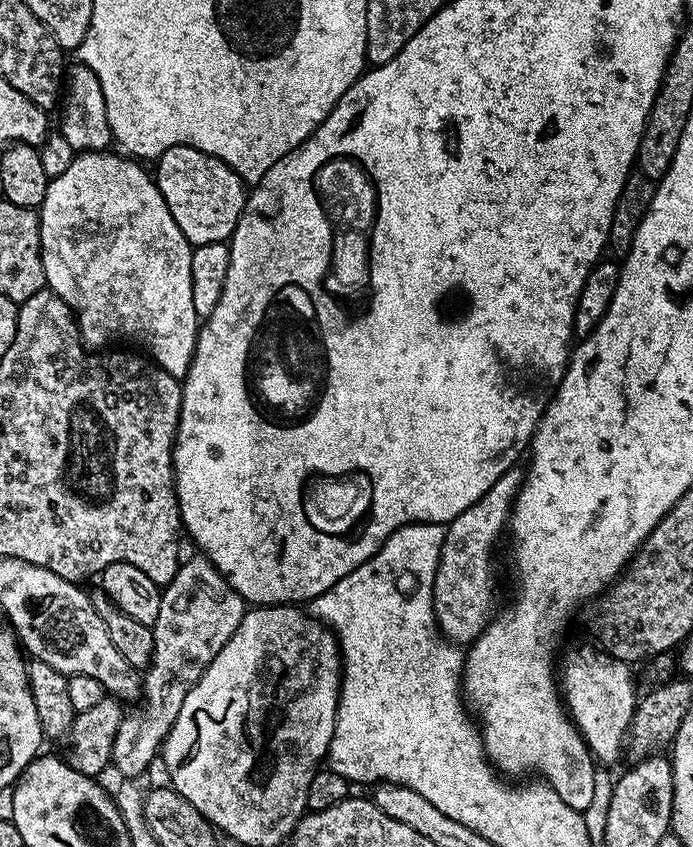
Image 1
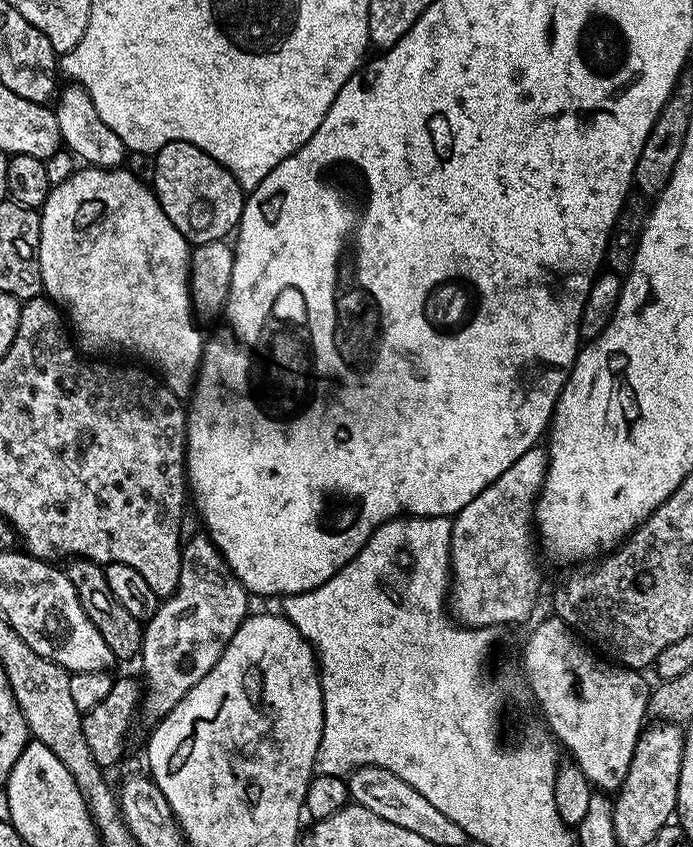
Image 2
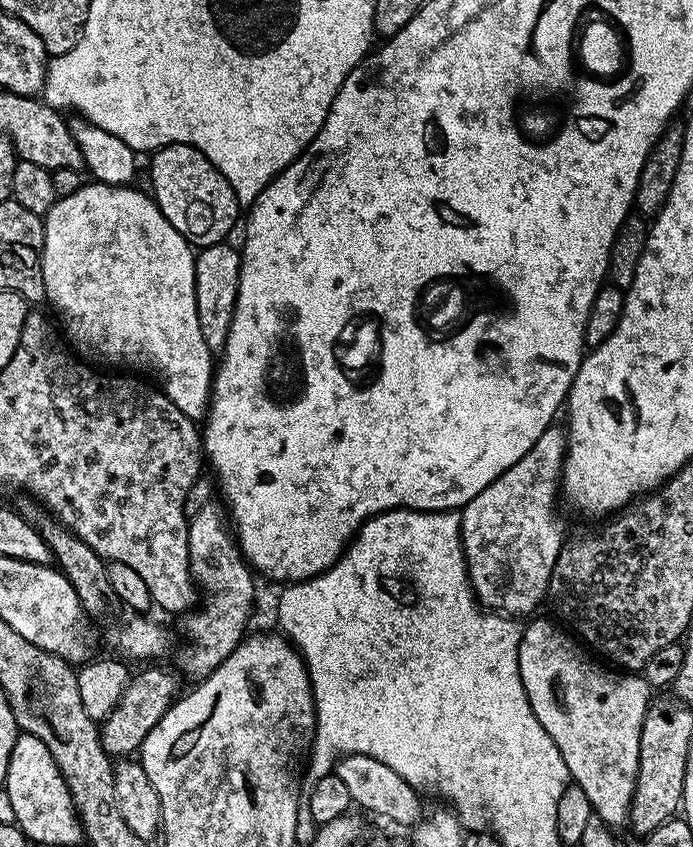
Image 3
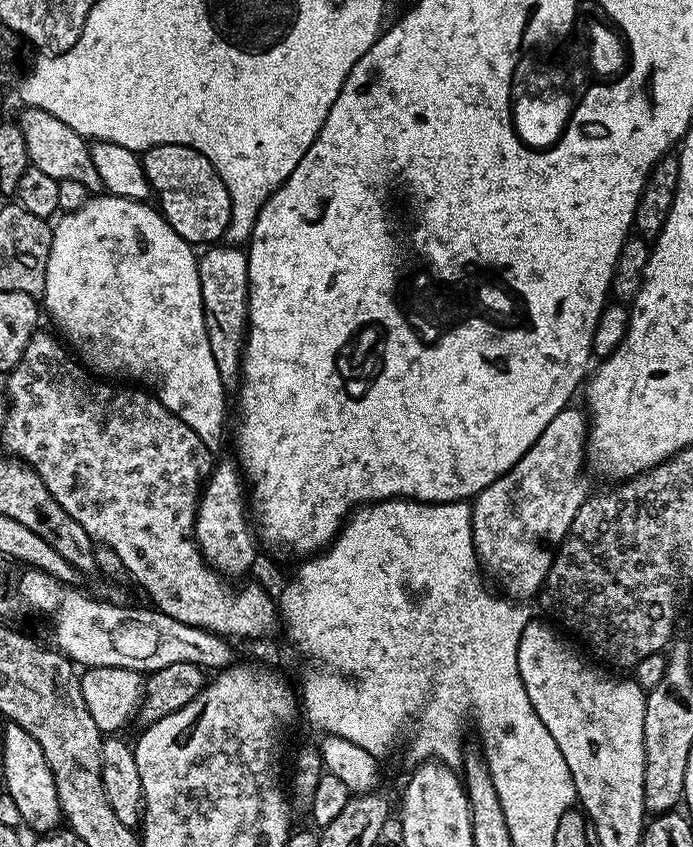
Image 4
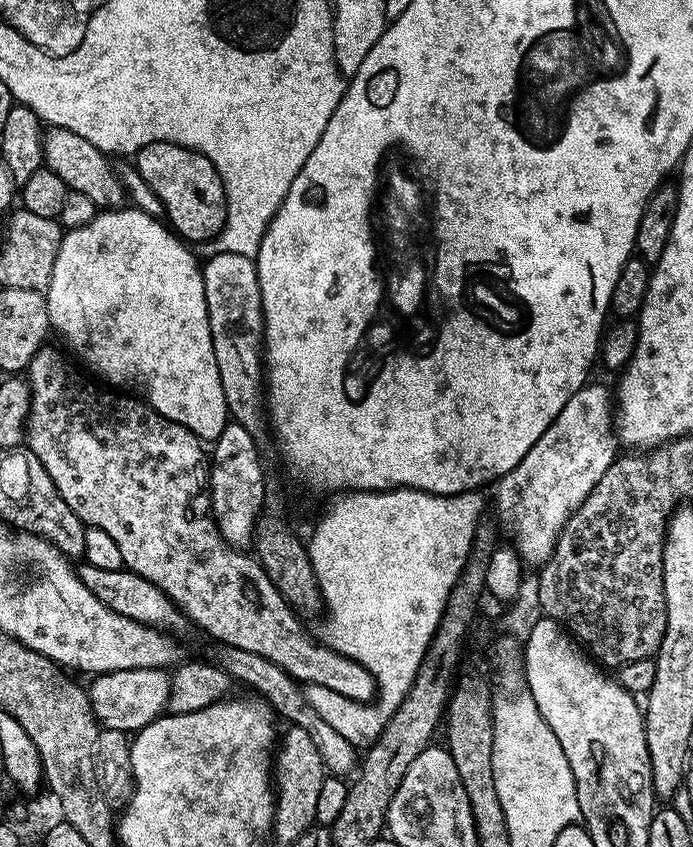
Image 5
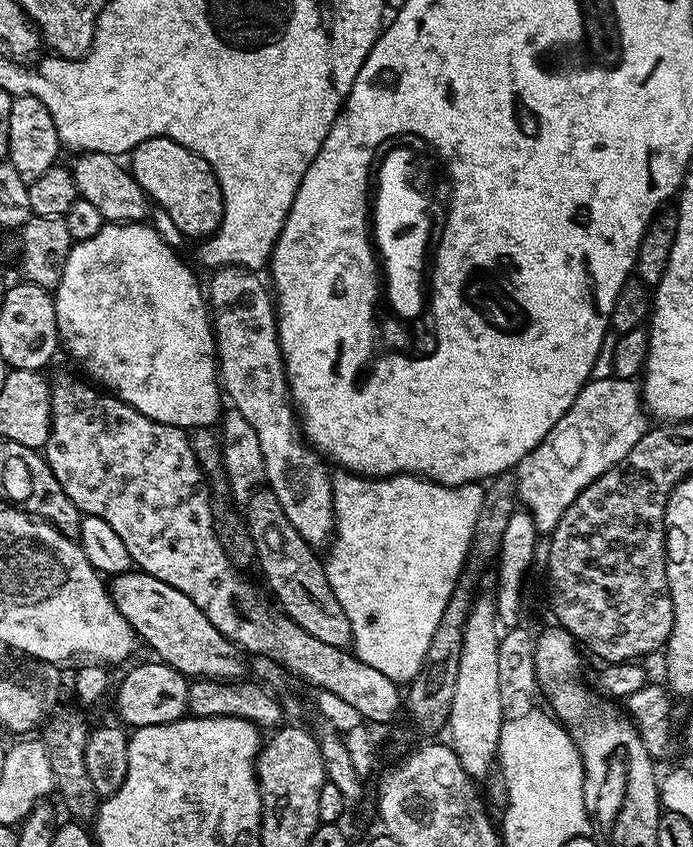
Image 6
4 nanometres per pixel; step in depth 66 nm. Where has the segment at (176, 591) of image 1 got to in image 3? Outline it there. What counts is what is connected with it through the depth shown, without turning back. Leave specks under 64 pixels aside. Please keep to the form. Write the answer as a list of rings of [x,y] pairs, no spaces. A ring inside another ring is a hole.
[[[217,504],[202,505],[196,513],[191,513],[188,522],[188,565],[192,583],[202,593],[202,599],[179,617],[180,632],[188,644],[181,646],[174,668],[191,682],[205,680],[245,639],[252,603],[256,600],[253,569],[240,553],[225,509]]]

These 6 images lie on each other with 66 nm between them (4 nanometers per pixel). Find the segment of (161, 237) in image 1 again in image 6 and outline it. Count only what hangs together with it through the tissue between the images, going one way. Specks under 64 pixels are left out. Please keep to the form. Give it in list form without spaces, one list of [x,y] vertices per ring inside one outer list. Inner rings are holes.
[[[105,223],[104,228],[98,230],[98,234],[94,234],[94,238],[77,240],[72,245],[70,254],[66,258],[66,266],[62,270],[62,278],[54,290],[56,325],[60,331],[63,351],[65,348],[93,376],[91,379],[101,389],[117,396],[122,402],[134,406],[134,410],[138,410],[138,414],[146,414],[146,418],[150,418],[154,422],[162,422],[166,426],[174,426],[185,430],[208,430],[213,427],[212,423],[215,420],[217,423],[222,416],[222,407],[220,408],[220,400],[222,404],[222,385],[218,379],[216,341],[212,331],[210,308],[206,303],[202,284],[196,281],[195,274],[188,269],[187,262],[179,255],[181,253],[177,249],[170,247],[159,237],[151,223]]]

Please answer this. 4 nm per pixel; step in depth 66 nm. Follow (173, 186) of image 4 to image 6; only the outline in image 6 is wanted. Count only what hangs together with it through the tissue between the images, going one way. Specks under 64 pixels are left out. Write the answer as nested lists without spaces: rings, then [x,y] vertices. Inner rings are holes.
[[[155,136],[139,144],[130,153],[130,160],[132,177],[140,183],[153,205],[166,210],[185,238],[207,238],[220,229],[224,217],[222,190],[212,168],[201,156],[170,138]]]

